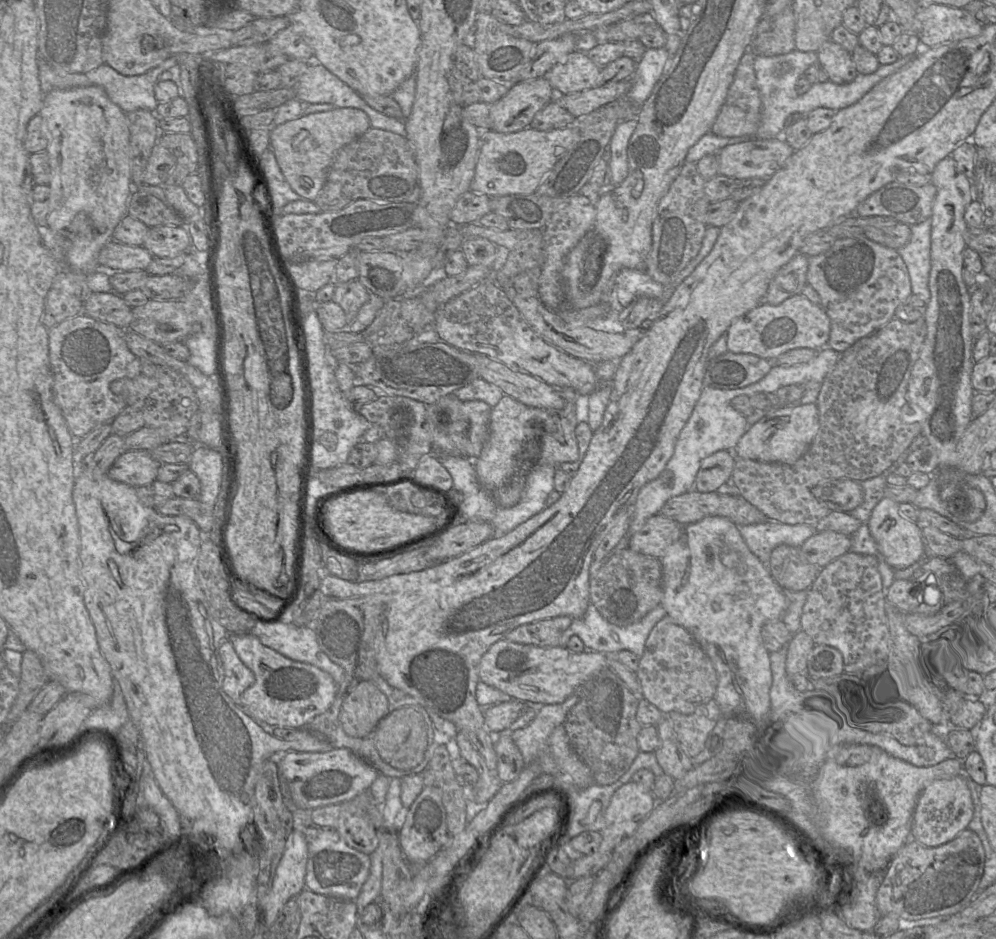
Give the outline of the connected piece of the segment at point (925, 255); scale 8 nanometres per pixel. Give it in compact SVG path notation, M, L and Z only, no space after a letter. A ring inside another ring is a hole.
M931 219L910 226L910 231L910 240L896 251L908 269L912 294L918 295L927 304L930 300L928 283L931 270Z

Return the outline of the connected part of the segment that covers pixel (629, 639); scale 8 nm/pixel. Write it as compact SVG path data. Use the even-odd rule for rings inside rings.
M590 602L585 614L581 618L574 618L571 625L561 632L558 646L566 648L569 639L572 636L577 636L584 644L584 651L597 651L605 655L616 655L622 650L628 650L640 658L644 654L645 643L650 632L665 616L666 610L661 605L651 610L637 622L626 626L617 626L608 622Z

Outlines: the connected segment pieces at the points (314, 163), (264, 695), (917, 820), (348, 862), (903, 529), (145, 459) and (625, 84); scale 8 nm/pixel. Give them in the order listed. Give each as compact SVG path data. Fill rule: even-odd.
M335 107L330 111L310 113L276 126L270 131L269 141L281 172L291 188L302 198L314 202L325 184L338 151L370 127L369 117L362 110Z
M252 633L229 634L228 639L240 660L255 676L253 685L241 696L241 707L257 722L264 722L272 727L304 728L333 703L338 685L327 672L283 656L263 645Z
M961 776L937 779L927 784L917 799L911 827L911 839L926 847L937 847L954 839L968 828L974 806L971 792Z
M301 827L308 846L305 888L332 898L355 900L370 872L370 855L350 847L333 828Z
M883 498L873 509L869 521L870 533L877 543L886 563L894 570L908 568L926 556L926 545L922 528L915 522L906 519L899 510L899 503Z
M128 450L114 461L107 475L114 481L141 487L156 480L160 465L150 451Z
M626 79L567 95L556 94L553 101L560 104L575 118L583 117L620 97L626 97L630 87L631 79Z

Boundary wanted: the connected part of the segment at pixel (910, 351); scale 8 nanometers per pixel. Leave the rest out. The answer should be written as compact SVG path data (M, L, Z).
M924 316L907 323L891 319L883 327L867 336L868 342L857 351L842 355L833 370L824 379L817 401L819 431L813 443L793 464L762 462L736 458L731 482L740 496L765 514L768 520L785 524L817 525L831 510L820 502L812 490L821 482L840 478L864 481L885 473L912 441L921 435L920 423L906 423L901 419L901 410L906 403L906 393L911 372L917 361L927 335Z

